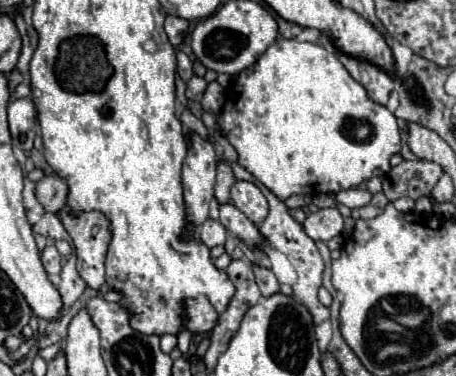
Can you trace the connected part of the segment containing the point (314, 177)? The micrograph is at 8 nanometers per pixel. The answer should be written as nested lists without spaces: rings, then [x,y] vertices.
[[[295,38],[275,40],[253,66],[235,78],[217,124],[237,150],[239,164],[279,200],[287,200],[293,194],[337,194],[373,176],[385,176],[391,168],[391,156],[401,150],[397,118],[367,96],[365,88],[345,70],[339,56],[315,42]]]

